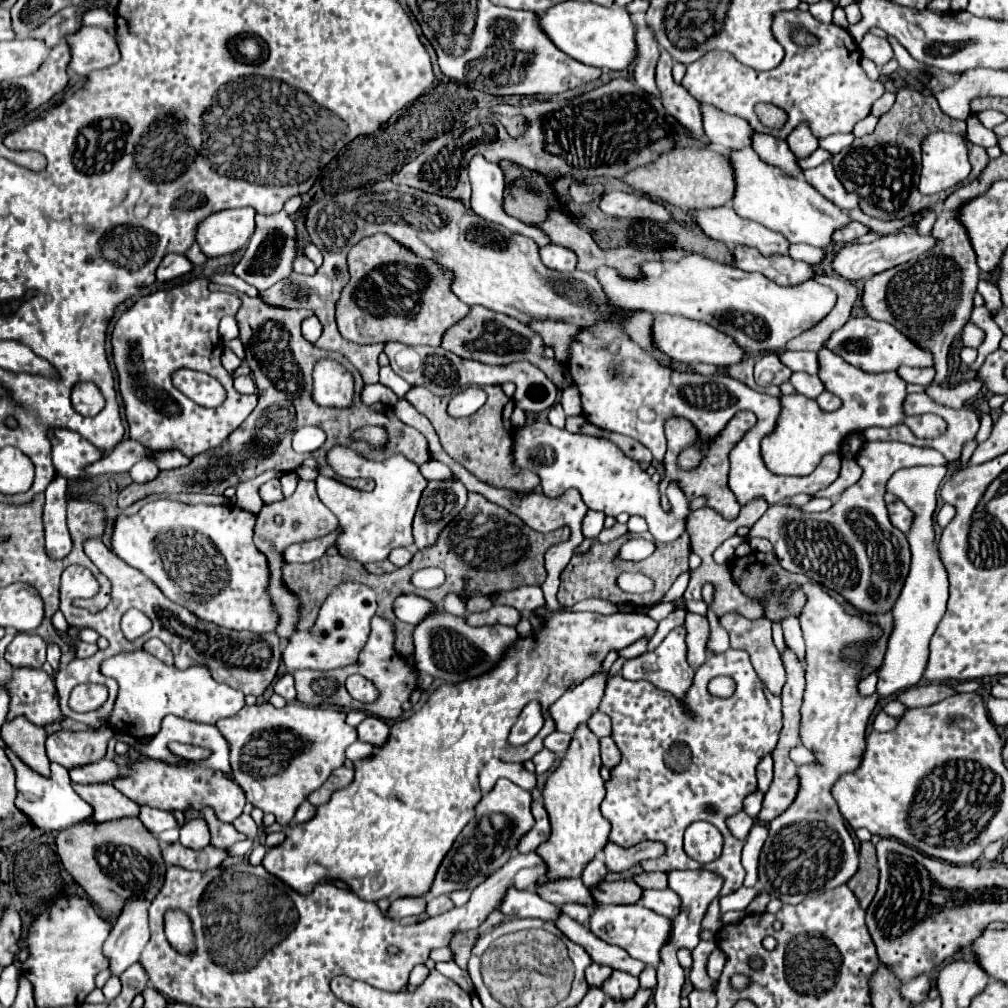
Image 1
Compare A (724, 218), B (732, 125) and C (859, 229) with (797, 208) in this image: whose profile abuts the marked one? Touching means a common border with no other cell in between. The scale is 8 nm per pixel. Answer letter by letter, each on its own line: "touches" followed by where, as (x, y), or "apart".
A: touches (760, 223)
B: touches (739, 149)
C: touches (840, 229)

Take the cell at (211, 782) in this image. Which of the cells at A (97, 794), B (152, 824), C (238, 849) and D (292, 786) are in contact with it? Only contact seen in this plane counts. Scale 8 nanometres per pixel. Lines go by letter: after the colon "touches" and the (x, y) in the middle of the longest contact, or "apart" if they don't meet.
A: touches (125, 794)
B: touches (156, 807)
C: apart
D: touches (239, 787)

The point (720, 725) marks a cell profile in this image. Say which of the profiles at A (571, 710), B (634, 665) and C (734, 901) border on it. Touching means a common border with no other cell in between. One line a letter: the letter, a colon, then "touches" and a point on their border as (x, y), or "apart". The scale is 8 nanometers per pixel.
A: touches (603, 693)
B: touches (663, 689)
C: touches (732, 893)

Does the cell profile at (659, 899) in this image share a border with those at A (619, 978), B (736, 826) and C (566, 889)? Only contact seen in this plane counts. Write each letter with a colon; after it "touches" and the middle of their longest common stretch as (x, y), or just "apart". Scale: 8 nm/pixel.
A: apart
B: apart
C: apart

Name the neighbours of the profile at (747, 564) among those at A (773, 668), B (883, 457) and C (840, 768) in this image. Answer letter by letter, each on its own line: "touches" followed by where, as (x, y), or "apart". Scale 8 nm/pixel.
A: touches (768, 619)
B: touches (803, 575)
C: touches (805, 595)

